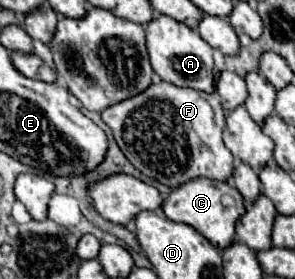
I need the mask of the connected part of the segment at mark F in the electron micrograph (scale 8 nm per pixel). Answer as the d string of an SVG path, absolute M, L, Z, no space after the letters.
M152 83L146 91L106 107L102 121L112 129L114 139L126 159L144 175L168 187L178 187L194 177L228 181L234 157L222 141L224 111L216 93L190 87Z

